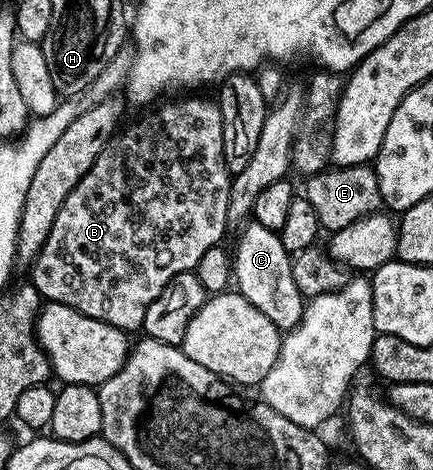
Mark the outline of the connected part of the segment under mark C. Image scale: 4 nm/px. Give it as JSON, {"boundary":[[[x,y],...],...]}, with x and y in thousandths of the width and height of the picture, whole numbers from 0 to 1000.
{"boundary":[[[577,470],[547,494],[550,519],[536,526],[536,594],[547,626],[568,634],[628,691],[658,709],[697,679],[702,630],[684,615],[684,589],[674,589],[674,543],[656,530],[640,491],[610,487],[610,479]]]}

